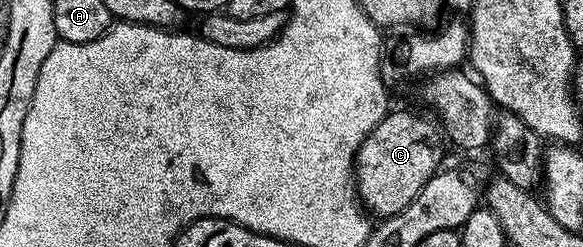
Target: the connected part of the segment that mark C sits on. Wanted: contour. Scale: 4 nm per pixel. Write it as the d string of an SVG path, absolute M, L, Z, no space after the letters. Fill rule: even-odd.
M397 110L386 114L385 119L363 140L355 159L355 185L358 199L366 211L379 214L382 219L395 213L415 200L420 189L442 165L441 140L443 130L432 117Z

